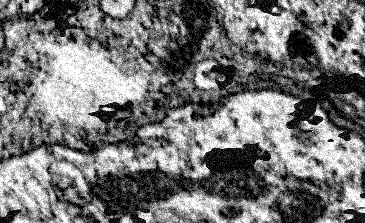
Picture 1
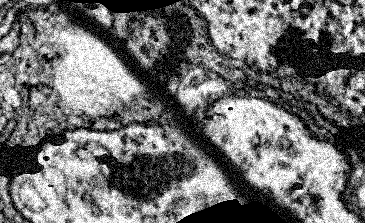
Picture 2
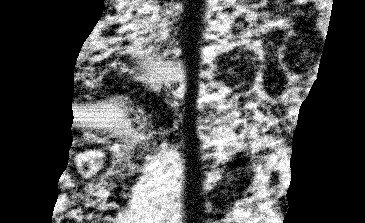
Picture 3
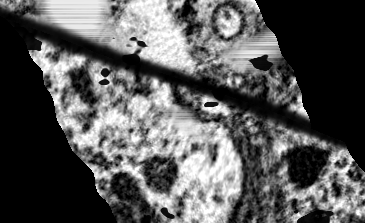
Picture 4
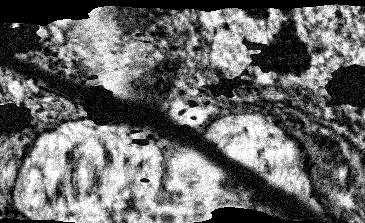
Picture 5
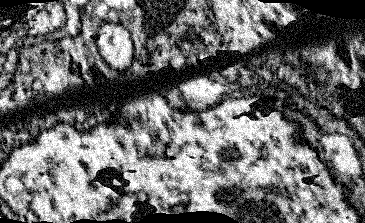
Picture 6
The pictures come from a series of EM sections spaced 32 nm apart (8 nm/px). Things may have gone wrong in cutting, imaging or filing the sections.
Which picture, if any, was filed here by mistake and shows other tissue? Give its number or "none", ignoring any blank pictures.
none

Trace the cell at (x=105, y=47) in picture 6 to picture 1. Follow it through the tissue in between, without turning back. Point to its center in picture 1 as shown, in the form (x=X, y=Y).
(x=118, y=4)

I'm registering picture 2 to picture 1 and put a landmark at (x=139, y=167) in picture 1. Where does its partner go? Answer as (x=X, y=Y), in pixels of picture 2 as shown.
(x=165, y=145)

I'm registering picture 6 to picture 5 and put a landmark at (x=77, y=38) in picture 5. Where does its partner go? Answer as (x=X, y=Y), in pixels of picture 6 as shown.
(x=89, y=25)

